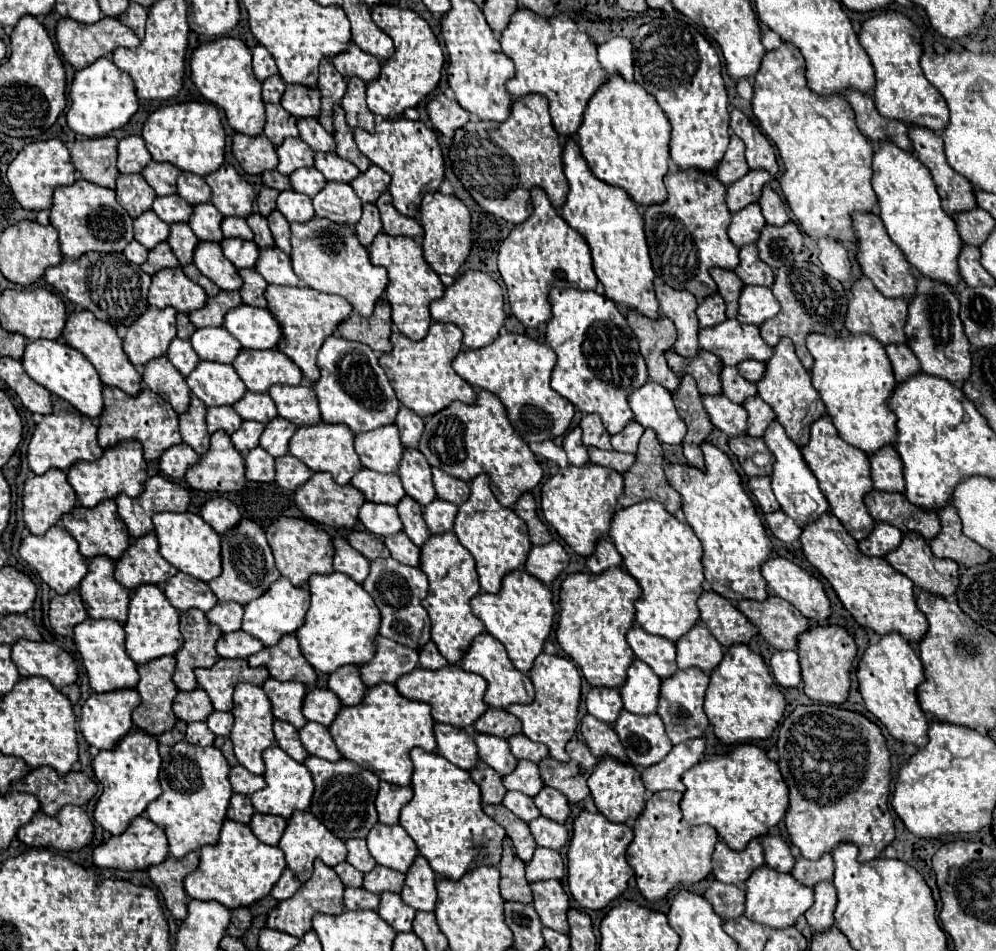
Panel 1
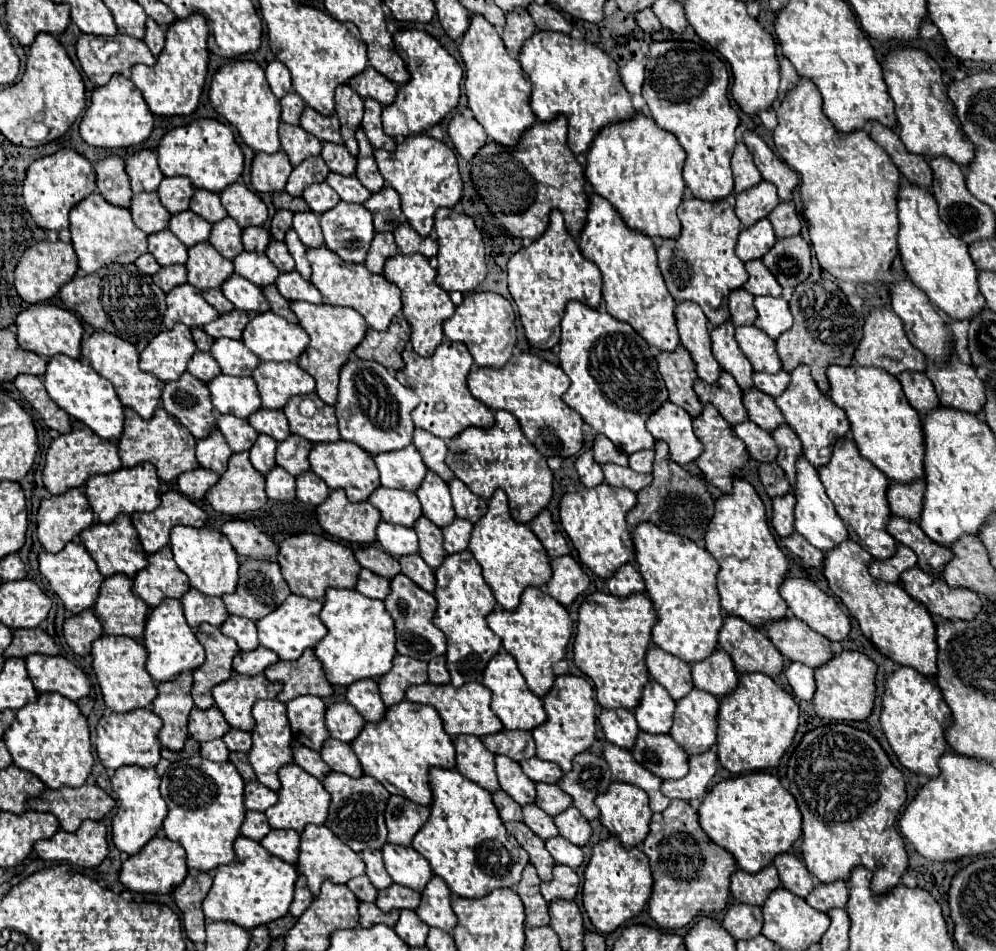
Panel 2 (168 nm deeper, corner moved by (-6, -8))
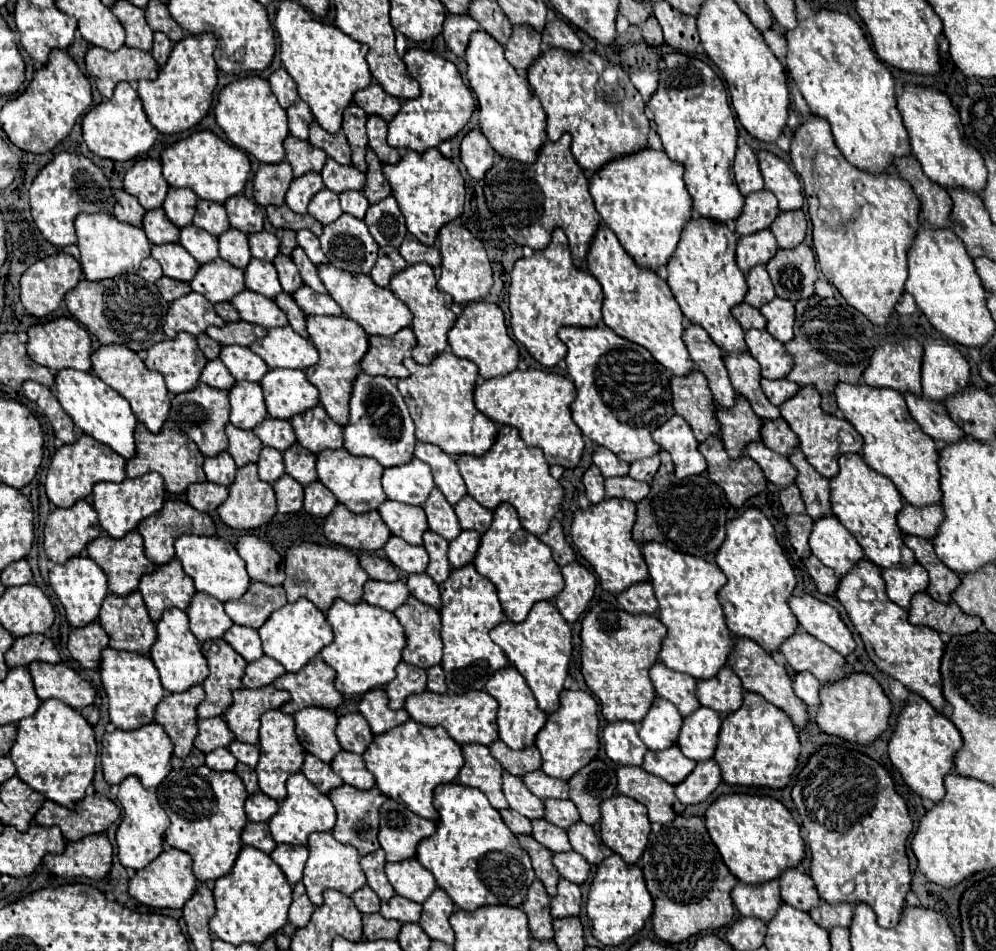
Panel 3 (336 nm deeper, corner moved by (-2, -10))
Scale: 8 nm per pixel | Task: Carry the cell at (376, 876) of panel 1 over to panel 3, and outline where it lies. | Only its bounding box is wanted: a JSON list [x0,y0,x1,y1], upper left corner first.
[380,896,422,922]

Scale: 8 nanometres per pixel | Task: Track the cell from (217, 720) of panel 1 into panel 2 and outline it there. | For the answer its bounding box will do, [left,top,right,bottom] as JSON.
[222,730,252,752]

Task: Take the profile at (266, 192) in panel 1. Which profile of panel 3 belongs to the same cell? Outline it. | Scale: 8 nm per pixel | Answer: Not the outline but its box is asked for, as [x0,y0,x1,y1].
[280,230,296,256]

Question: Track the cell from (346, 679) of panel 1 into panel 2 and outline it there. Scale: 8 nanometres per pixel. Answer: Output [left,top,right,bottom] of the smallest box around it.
[346,680,386,722]

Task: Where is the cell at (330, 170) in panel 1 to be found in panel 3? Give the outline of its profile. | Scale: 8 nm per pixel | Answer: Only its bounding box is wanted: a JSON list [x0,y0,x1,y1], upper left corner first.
[340,190,370,218]

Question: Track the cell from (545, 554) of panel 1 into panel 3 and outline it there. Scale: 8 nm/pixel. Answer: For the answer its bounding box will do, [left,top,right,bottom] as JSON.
[554,562,596,622]

